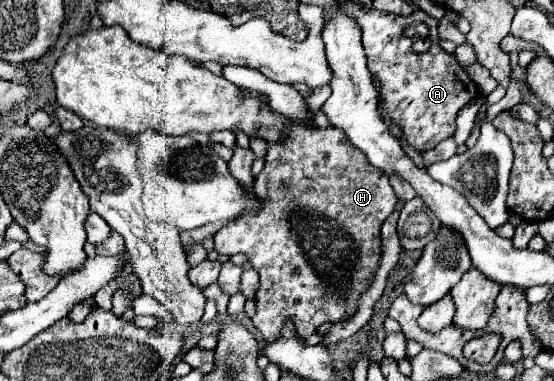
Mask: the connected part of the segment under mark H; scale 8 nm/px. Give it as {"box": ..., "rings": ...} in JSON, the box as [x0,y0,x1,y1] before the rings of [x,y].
{"box":[215,127,397,343],"rings":[[[289,127],[287,129],[287,139],[283,143],[269,143],[267,145],[267,155],[265,155],[265,167],[263,171],[255,177],[255,183],[253,183],[253,191],[257,195],[257,201],[259,201],[259,207],[257,211],[249,213],[249,215],[243,215],[239,219],[235,219],[233,223],[225,225],[217,235],[215,235],[215,249],[221,253],[221,255],[235,255],[235,253],[245,253],[253,265],[253,269],[259,273],[261,277],[261,287],[257,289],[255,293],[255,307],[257,307],[257,313],[253,317],[253,325],[261,331],[263,335],[263,341],[265,343],[275,343],[277,339],[281,339],[283,335],[283,327],[285,327],[285,321],[291,321],[293,327],[295,327],[295,333],[299,339],[303,337],[309,337],[317,331],[319,325],[323,323],[339,323],[339,321],[347,321],[351,319],[355,313],[357,313],[357,307],[359,307],[359,299],[361,295],[371,287],[373,279],[375,279],[375,273],[379,269],[379,259],[381,259],[381,225],[383,221],[391,215],[391,211],[395,209],[395,203],[397,203],[397,197],[395,197],[395,191],[389,183],[389,177],[387,173],[379,171],[377,167],[373,167],[371,163],[367,163],[367,157],[347,139],[347,135],[335,127],[327,127],[327,129],[319,129],[319,127]]]}

